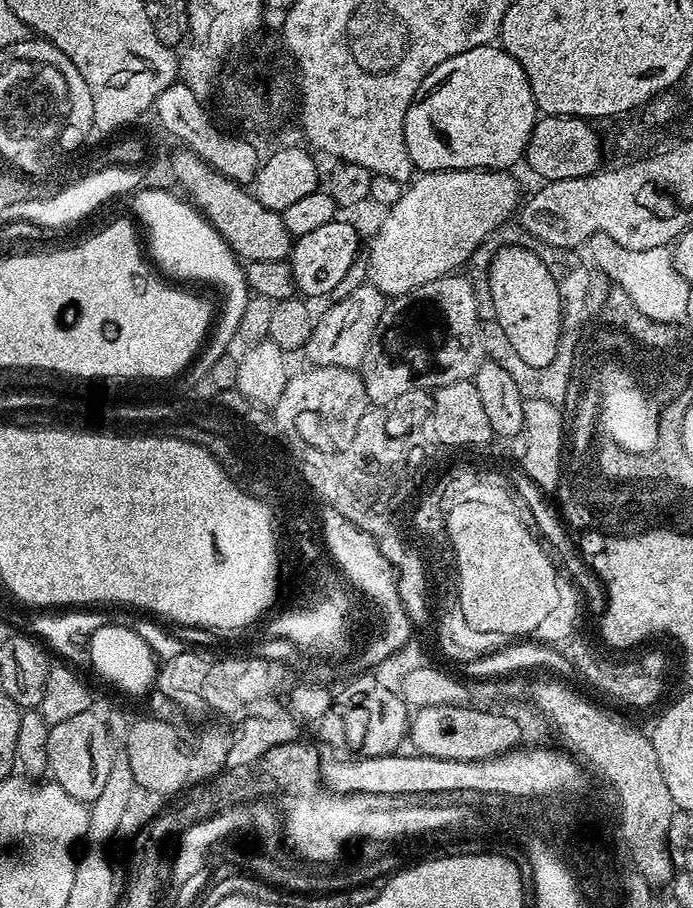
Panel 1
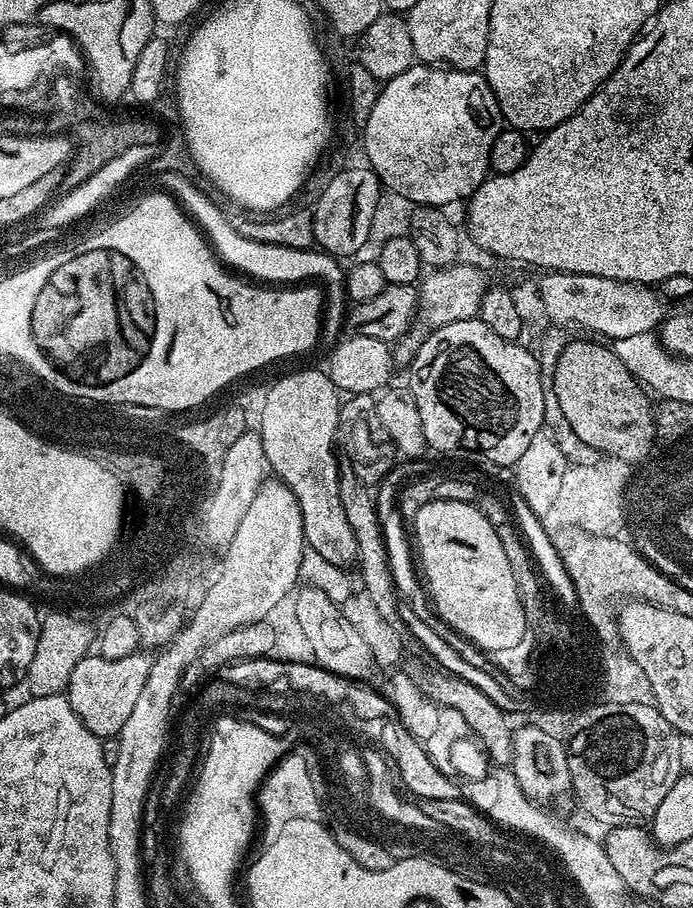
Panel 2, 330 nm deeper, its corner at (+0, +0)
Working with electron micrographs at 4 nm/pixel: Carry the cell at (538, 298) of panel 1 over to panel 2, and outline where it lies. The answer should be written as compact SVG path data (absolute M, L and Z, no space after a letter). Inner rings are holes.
M572 344L572 348L568 348L568 352L564 352L564 360L560 360L560 368L556 368L556 401L554 402L557 409L563 410L569 420L577 426L576 440L587 445L597 444L600 450L604 450L608 455L614 458L632 458L635 462L647 460L653 455L653 446L657 443L658 437L656 433L656 418L654 415L653 405L648 405L649 393L645 391L639 380L630 374L630 370L626 370L626 366L622 366L622 362L618 358L618 354L613 350L612 352L604 352L604 344L601 348L592 348L592 344Z

